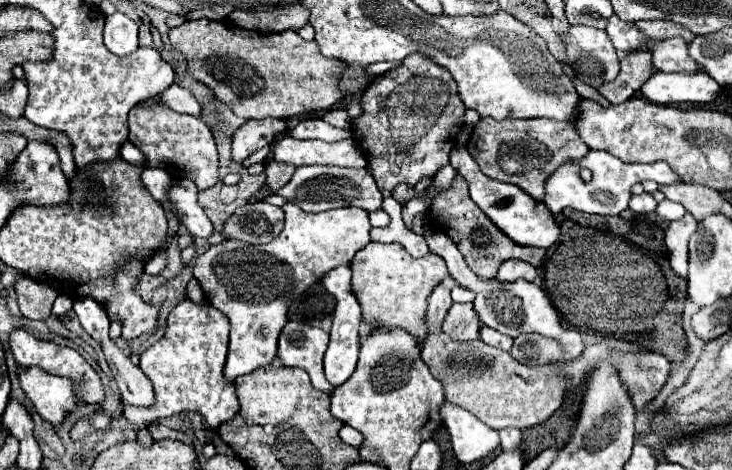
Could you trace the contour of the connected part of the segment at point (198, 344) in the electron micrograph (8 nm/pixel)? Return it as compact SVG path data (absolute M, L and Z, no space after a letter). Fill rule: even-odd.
M179 302L171 310L167 320L169 320L169 326L165 330L165 336L159 342L155 342L151 348L147 348L141 354L141 360L139 360L139 368L153 382L153 394L155 394L157 402L153 406L149 406L149 408L145 408L145 406L123 406L123 414L131 422L135 422L137 426L147 426L149 422L159 420L163 416L195 410L195 412L203 414L205 420L213 428L217 428L219 424L231 420L235 416L237 408L239 408L233 382L227 382L223 378L223 364L225 364L227 342L229 342L229 320L217 308L213 308L213 306L203 306L201 308L199 304L193 304L193 302Z

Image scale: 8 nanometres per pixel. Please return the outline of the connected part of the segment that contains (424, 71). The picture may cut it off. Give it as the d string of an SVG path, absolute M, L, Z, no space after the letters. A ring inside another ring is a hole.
M411 54L397 68L377 76L369 84L369 90L361 96L361 118L353 120L351 132L373 168L377 186L391 192L401 182L415 184L423 176L435 176L441 166L449 164L449 152L455 146L455 136L463 128L463 114L465 104L457 94L457 84L449 70L429 62L429 58L421 54Z

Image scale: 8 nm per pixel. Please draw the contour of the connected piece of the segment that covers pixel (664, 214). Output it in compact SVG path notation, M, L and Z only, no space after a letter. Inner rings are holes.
M661 200L657 204L655 214L661 216L663 220L675 220L675 218L681 218L685 214L685 208L679 202L673 202L673 200Z

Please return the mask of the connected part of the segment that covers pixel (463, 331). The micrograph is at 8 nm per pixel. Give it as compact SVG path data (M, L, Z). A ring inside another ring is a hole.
M453 304L443 320L443 330L453 340L473 340L479 332L479 318L473 304Z

